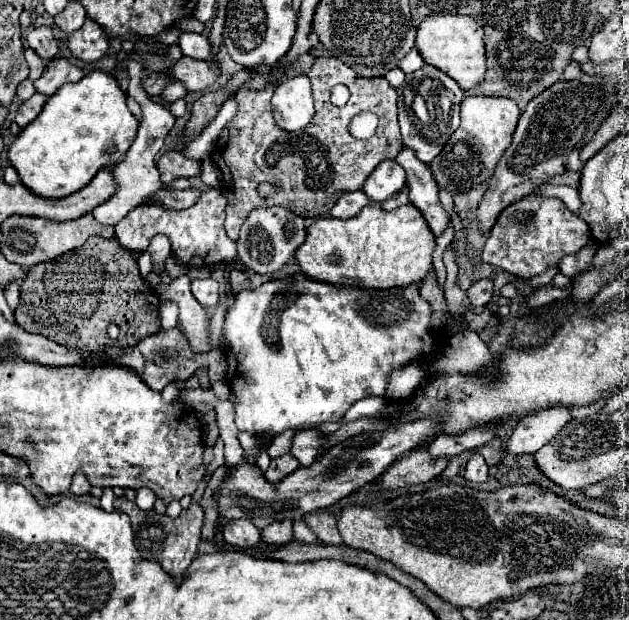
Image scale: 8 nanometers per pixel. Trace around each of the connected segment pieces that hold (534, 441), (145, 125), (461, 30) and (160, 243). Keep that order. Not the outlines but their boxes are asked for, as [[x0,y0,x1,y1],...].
[[506,407,570,455],[92,61,174,225],[416,13,486,91],[148,235,170,269]]

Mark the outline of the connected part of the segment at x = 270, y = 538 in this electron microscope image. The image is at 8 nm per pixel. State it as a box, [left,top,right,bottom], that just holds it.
[262,521,294,545]

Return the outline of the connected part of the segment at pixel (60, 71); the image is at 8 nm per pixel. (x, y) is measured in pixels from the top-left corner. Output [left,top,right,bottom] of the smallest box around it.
[34,59,84,95]

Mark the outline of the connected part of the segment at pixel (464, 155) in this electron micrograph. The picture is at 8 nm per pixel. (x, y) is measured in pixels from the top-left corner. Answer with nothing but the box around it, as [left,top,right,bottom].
[430,97,520,193]

